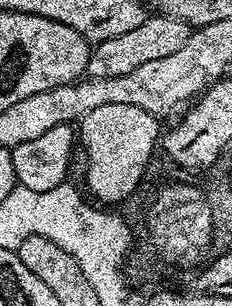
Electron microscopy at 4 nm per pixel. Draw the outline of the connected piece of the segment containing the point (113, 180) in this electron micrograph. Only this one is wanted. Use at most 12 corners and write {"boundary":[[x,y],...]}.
{"boundary":[[105,103],[78,122],[96,202],[134,195],[156,114]]}

